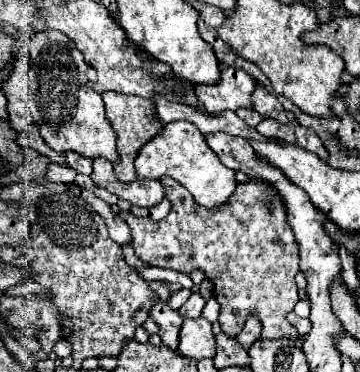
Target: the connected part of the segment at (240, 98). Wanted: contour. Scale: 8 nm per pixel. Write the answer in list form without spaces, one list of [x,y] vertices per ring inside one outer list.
[[[222,67],[220,81],[214,85],[196,85],[194,93],[198,97],[198,103],[206,107],[208,113],[220,113],[220,111],[236,111],[238,107],[250,107],[250,93],[254,91],[256,81],[242,69],[236,67]]]

